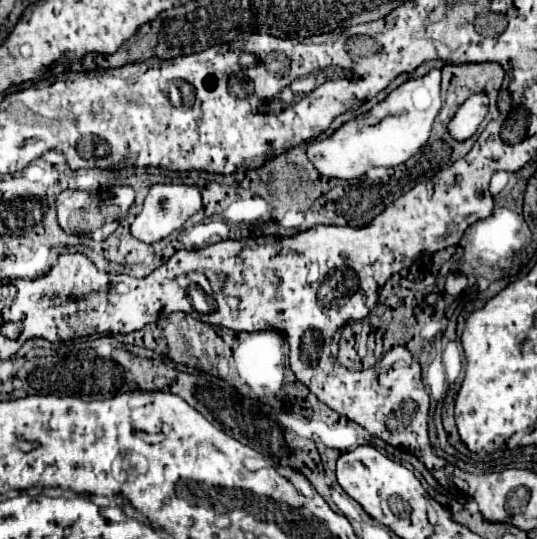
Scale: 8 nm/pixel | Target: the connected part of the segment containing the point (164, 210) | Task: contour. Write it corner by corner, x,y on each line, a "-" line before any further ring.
154,185
144,201
142,213
130,225
130,233
142,243
156,243
168,237
172,231
180,229
186,223
186,219
200,211
200,207
202,207
200,189
194,185

